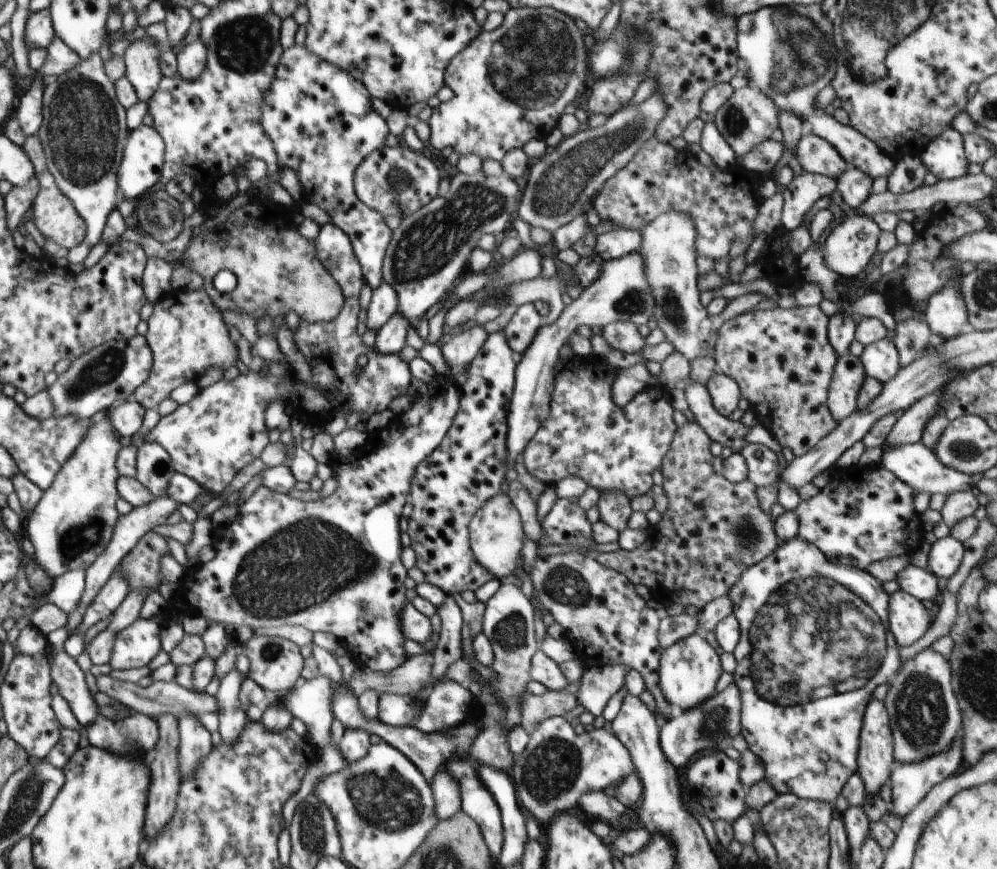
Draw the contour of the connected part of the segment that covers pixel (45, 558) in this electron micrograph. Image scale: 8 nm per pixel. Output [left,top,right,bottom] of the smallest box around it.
[19,418,121,580]

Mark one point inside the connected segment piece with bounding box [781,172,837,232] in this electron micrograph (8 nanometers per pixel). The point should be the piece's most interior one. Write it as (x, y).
(800, 195)

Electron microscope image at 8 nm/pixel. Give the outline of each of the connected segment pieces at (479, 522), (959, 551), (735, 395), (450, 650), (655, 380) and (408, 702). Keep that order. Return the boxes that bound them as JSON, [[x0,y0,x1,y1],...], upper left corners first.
[[469,492,526,580],[927,536,965,579],[706,372,741,416],[432,595,464,681],[612,365,659,407],[379,694,422,727]]

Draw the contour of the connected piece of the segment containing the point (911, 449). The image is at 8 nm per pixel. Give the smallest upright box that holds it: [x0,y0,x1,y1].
[880,443,974,496]

